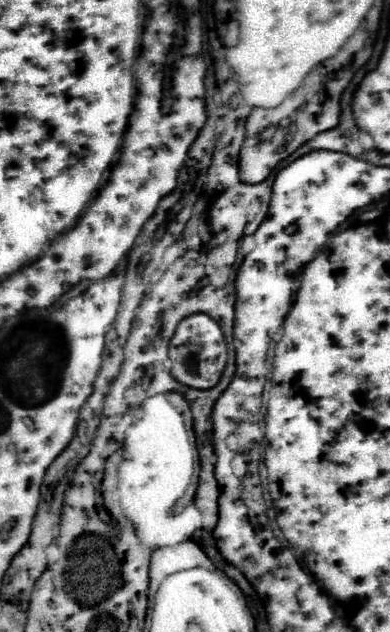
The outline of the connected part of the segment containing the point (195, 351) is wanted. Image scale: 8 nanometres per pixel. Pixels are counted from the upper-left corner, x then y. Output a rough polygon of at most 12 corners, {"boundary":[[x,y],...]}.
{"boundary":[[207,314],[183,318],[169,342],[171,376],[213,388],[227,344]]}

